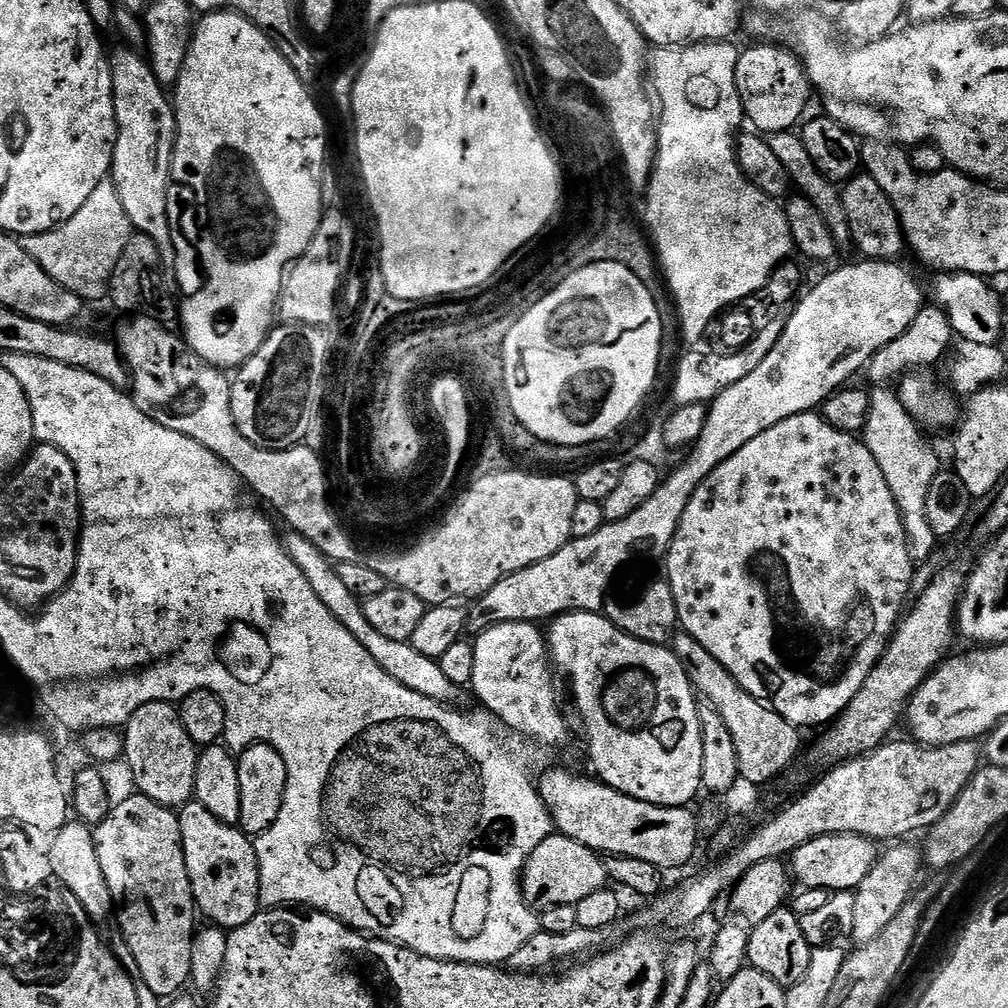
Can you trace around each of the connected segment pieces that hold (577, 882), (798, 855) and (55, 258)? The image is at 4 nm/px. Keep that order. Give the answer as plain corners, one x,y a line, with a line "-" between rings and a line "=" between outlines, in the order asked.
553,834
545,838
542,846
534,850
524,863
520,888
524,891
524,901
533,910
543,910
554,906
578,904
584,898
602,891
609,883
608,872
604,869
604,860
591,852
582,842
=
854,834
814,838
789,856
788,868
792,878
803,889
826,888
829,893
851,892
876,865
878,859
876,848
878,848
877,841
=
111,178
98,182
94,194
74,214
74,218
57,228
51,228
37,236
25,236
24,248
66,290
77,294
84,292
109,291
114,274
114,266
118,266
118,258
122,258
122,250
126,250
126,242
134,235
130,218
126,218
126,210
122,206
122,198
118,198
116,183

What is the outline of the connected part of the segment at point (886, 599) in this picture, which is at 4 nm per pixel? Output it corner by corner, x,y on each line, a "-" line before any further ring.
815,411
803,412
778,422
778,426
770,426
770,430
746,442
738,454
719,464
690,498
672,544
666,550
667,556
666,579
674,594
679,627
706,646
706,650
710,650
710,654
714,654
714,658
730,670
744,692
749,692
758,702
775,710
798,730
816,728
819,724
831,725
846,710
846,706
850,706
854,694
862,690
862,682
866,682
870,670
874,670
884,655
884,649
905,611
904,599
908,592
913,591
914,562
910,558
908,535
898,502
894,502
894,494
890,494
890,486
886,486
882,466
874,462
874,454
870,454
859,435
834,430
834,426
827,424
823,415

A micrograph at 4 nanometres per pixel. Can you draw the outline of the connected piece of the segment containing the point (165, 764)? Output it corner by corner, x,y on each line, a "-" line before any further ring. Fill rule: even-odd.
150,702
128,719
123,729
123,759
128,759
135,791
164,808
179,810
196,794
198,746
182,726
179,707
172,702

